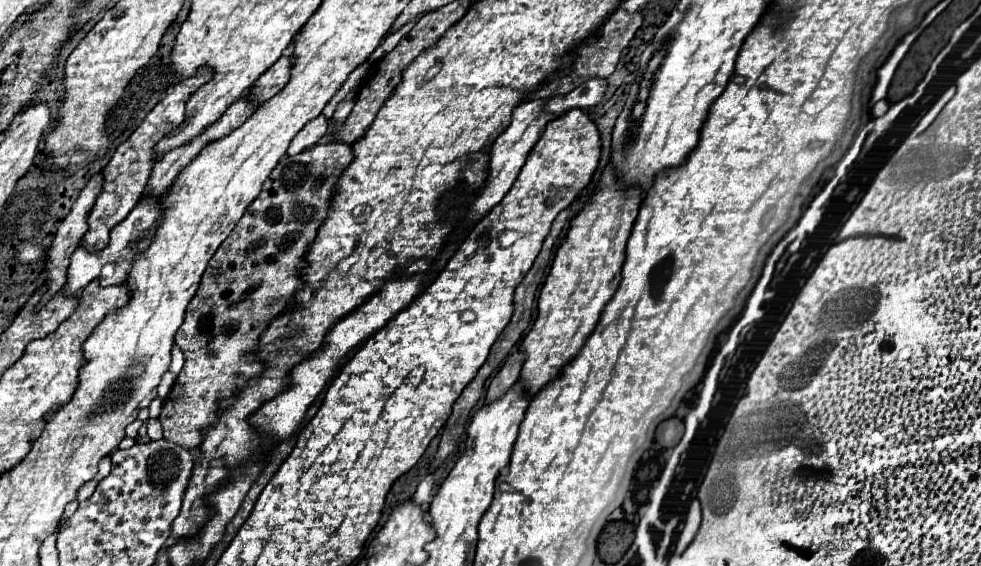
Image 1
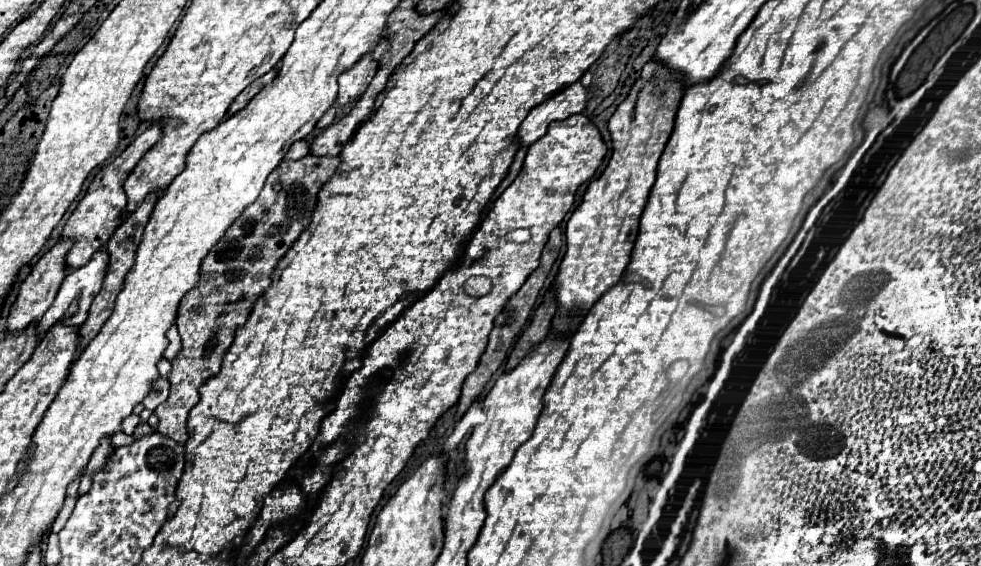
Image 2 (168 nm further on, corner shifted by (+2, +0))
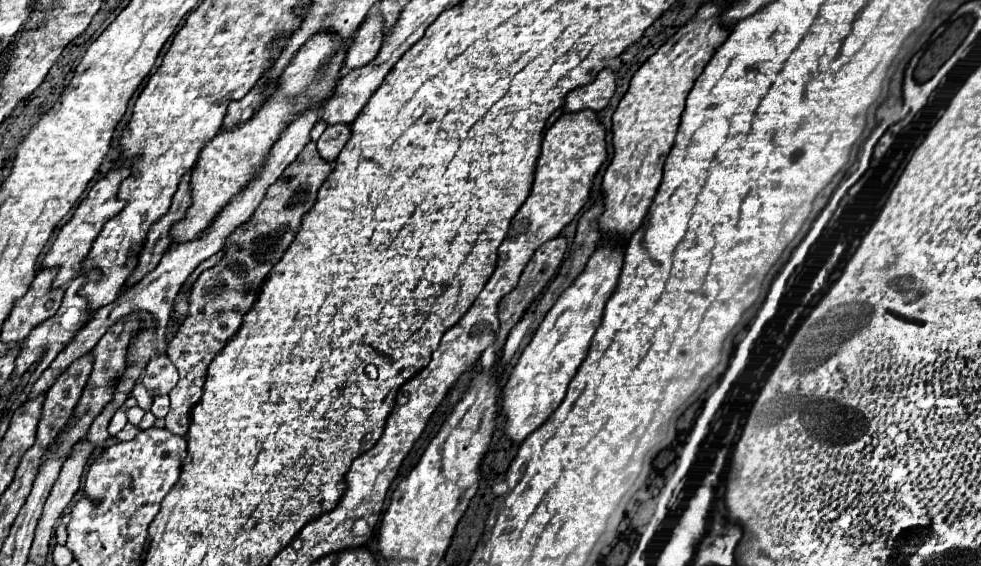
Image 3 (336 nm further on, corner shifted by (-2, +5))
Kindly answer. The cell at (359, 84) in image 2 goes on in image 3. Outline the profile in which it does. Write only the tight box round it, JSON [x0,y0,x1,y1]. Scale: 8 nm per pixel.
[345,10,383,70]

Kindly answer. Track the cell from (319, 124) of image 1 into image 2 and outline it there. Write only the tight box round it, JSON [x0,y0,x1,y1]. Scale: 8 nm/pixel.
[285,141,309,159]

